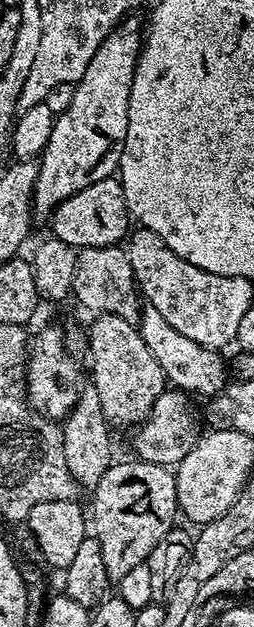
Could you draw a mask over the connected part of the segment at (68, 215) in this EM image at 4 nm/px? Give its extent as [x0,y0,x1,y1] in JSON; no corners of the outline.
[50,176,130,249]

